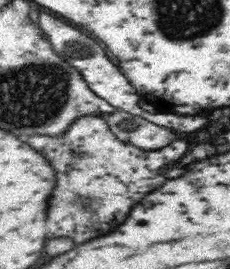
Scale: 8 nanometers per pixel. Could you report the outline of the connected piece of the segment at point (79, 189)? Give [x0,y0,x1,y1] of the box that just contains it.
[27,113,187,242]

